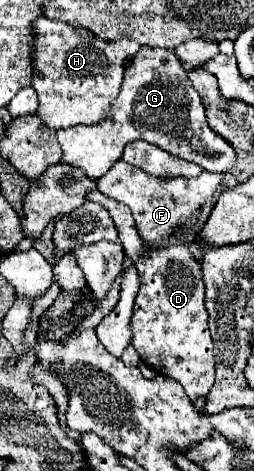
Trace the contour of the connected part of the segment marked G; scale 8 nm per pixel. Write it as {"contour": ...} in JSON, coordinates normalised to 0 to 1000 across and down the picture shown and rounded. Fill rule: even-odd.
{"contour":[[[551,98],[543,115],[488,144],[488,174],[433,242],[362,268],[228,276],[228,301],[244,306],[236,344],[315,357],[354,382],[394,382],[472,340],[488,306],[528,297],[606,306],[661,327],[795,352],[811,365],[898,365],[929,352],[921,314],[819,268],[795,212],[685,106]]]}

